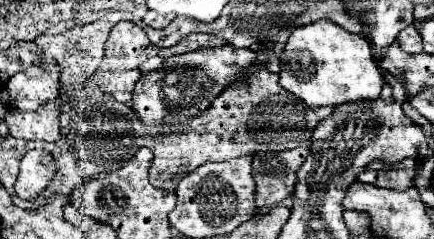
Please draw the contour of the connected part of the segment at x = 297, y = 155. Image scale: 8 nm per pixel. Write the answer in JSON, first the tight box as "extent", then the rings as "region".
{"extent":[252,146,308,206],"region":[[[298,146],[286,152],[256,154],[252,158],[252,174],[258,184],[256,206],[274,206],[294,194],[296,172],[308,156],[308,146]]]}

